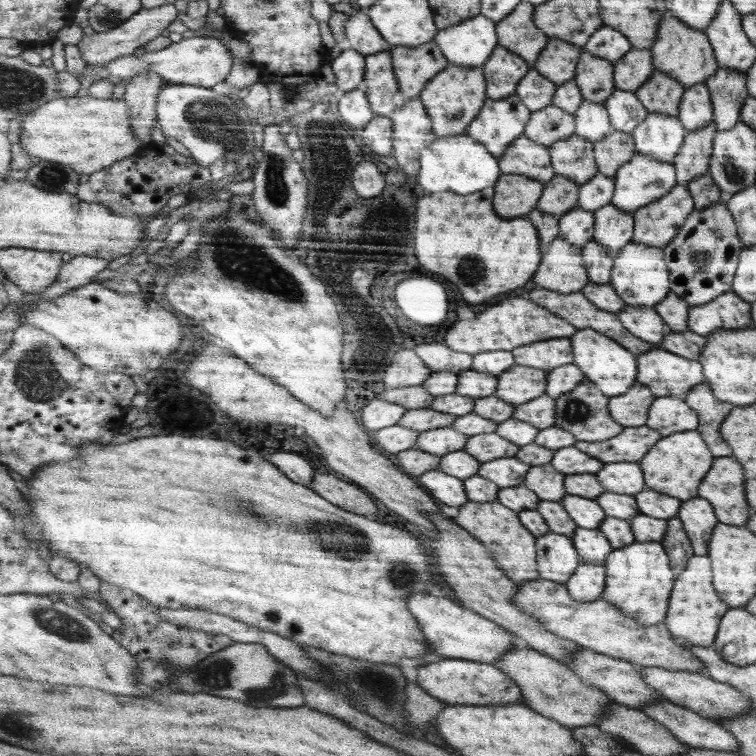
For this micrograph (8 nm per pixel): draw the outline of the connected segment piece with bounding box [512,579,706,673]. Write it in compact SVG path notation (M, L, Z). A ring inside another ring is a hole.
M538 579L522 583L517 588L513 604L522 612L541 621L546 630L556 633L558 637L572 640L582 646L608 656L627 660L638 667L660 667L671 671L701 672L704 667L686 642L668 634L664 624L656 626L640 626L633 617L626 616L622 610L614 608L604 600L590 603L578 603L569 596L564 583Z

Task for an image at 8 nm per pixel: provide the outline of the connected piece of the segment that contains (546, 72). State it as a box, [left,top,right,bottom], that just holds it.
[533,37,584,85]

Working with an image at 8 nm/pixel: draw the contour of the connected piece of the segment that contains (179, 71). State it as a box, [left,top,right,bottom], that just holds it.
[104,36,232,89]

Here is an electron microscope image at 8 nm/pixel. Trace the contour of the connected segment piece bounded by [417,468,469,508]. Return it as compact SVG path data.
M436 468L417 476L417 478L435 499L448 506L459 508L469 502L465 482L459 477L450 476L449 473Z

